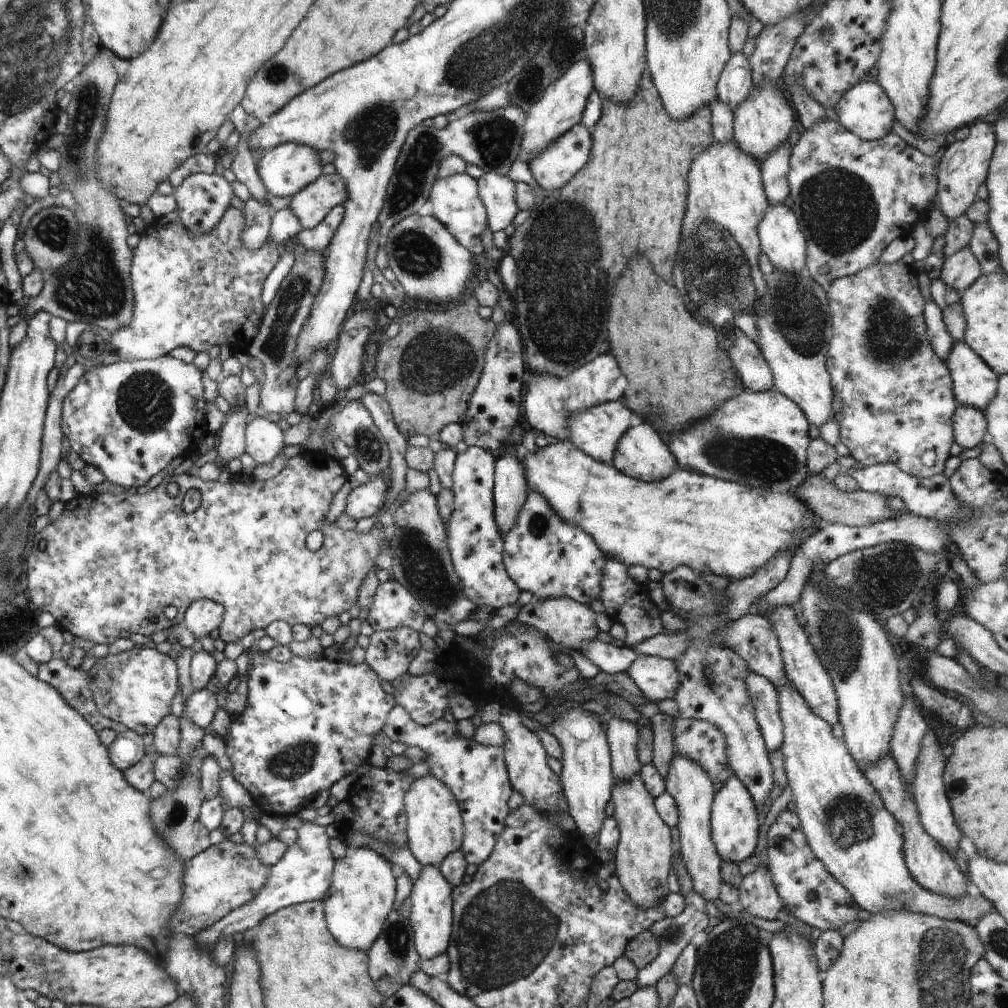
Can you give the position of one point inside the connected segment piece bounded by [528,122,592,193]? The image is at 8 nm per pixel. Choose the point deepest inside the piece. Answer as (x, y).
(552, 169)

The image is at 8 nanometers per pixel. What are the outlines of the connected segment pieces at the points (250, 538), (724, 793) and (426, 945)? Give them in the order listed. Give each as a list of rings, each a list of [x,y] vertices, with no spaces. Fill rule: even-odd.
[[[304,453],[289,458],[284,468],[274,478],[265,481],[254,480],[251,475],[239,474],[238,478],[234,478],[226,484],[219,481],[203,481],[195,474],[185,472],[182,475],[170,475],[166,477],[158,486],[148,490],[145,494],[129,495],[125,492],[121,494],[100,493],[96,488],[88,495],[78,495],[74,499],[64,503],[62,515],[49,524],[42,532],[32,534],[30,545],[24,562],[24,580],[28,586],[28,594],[33,604],[40,609],[40,612],[48,612],[52,614],[56,620],[56,626],[63,631],[68,630],[75,637],[88,638],[96,644],[107,644],[110,646],[116,639],[120,637],[120,632],[138,632],[144,636],[150,636],[154,633],[170,629],[174,625],[182,624],[185,618],[185,612],[188,608],[200,599],[210,599],[225,606],[223,616],[222,632],[219,632],[219,638],[224,640],[226,644],[241,641],[244,635],[256,630],[257,628],[266,628],[270,622],[274,620],[284,620],[291,627],[294,625],[304,625],[308,628],[321,625],[326,618],[331,616],[338,617],[342,612],[348,612],[352,604],[356,604],[359,598],[359,591],[363,586],[363,581],[369,576],[371,571],[379,569],[376,565],[376,558],[382,550],[382,539],[390,538],[394,534],[394,526],[388,525],[384,527],[380,524],[375,525],[366,533],[358,533],[352,530],[343,530],[338,528],[334,522],[326,520],[326,514],[330,510],[330,502],[334,500],[334,496],[338,494],[338,490],[344,486],[346,476],[344,470],[340,466],[340,462],[336,462],[336,458],[332,458],[332,466],[330,462],[322,466],[314,464],[310,466],[308,460],[304,460]],[[190,488],[196,488],[201,494],[201,502],[199,508],[193,513],[184,513],[182,511],[182,500],[184,495]],[[312,530],[320,530],[324,536],[323,545],[320,549],[310,552],[306,548],[306,536]],[[112,556],[114,562],[110,568],[100,568],[96,564],[104,564],[104,558]]]
[[[730,777],[722,788],[718,790],[712,808],[712,839],[721,855],[723,862],[742,862],[754,854],[758,844],[758,818],[756,818],[756,805],[752,802],[749,789],[736,777]]]
[[[434,865],[424,867],[420,878],[411,890],[412,909],[409,921],[416,934],[416,947],[424,963],[446,953],[453,934],[453,885],[442,876],[441,869]]]

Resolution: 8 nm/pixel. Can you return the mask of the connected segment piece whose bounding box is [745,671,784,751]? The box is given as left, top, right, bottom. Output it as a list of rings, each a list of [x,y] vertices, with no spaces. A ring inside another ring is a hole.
[[[748,671],[745,685],[753,701],[754,716],[765,736],[767,747],[773,751],[781,746],[784,739],[784,721],[781,719],[781,705],[778,688],[765,676]]]

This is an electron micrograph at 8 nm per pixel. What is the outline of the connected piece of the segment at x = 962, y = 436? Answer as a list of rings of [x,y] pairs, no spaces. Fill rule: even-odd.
[[[957,402],[952,424],[954,440],[963,449],[974,448],[988,438],[985,413],[978,409]]]

